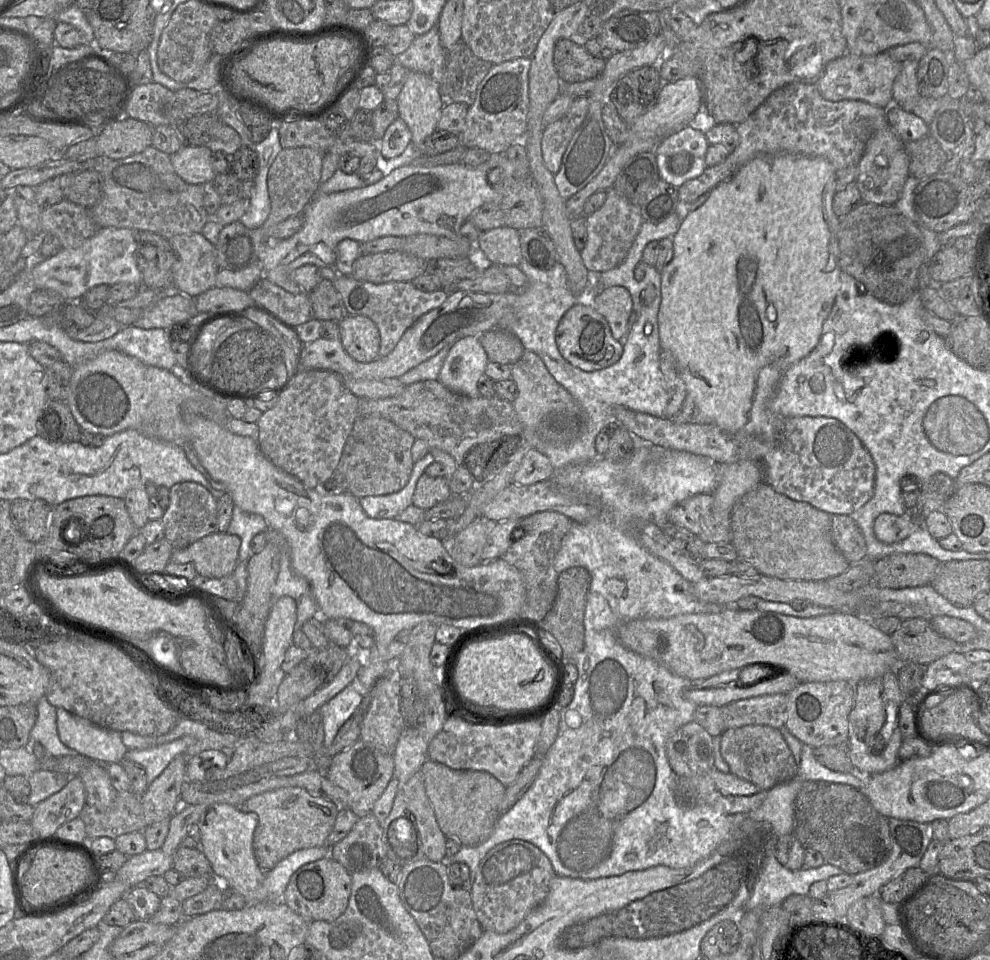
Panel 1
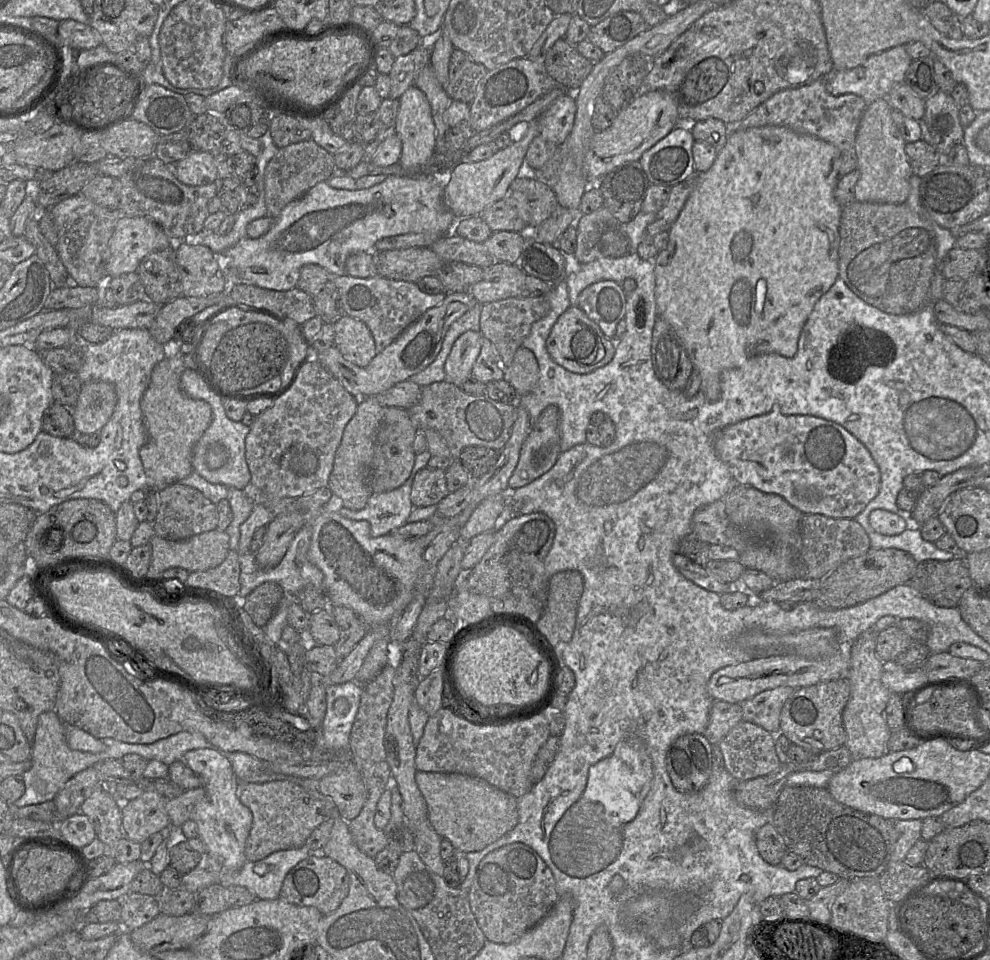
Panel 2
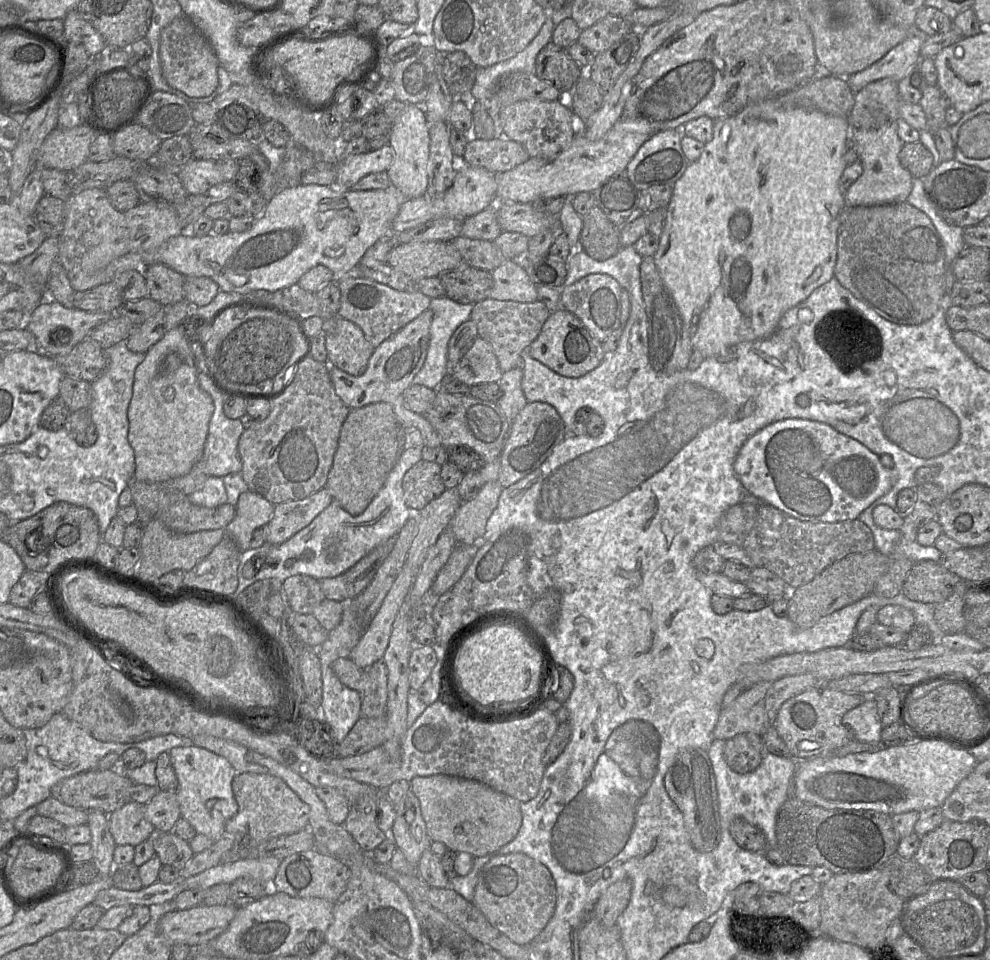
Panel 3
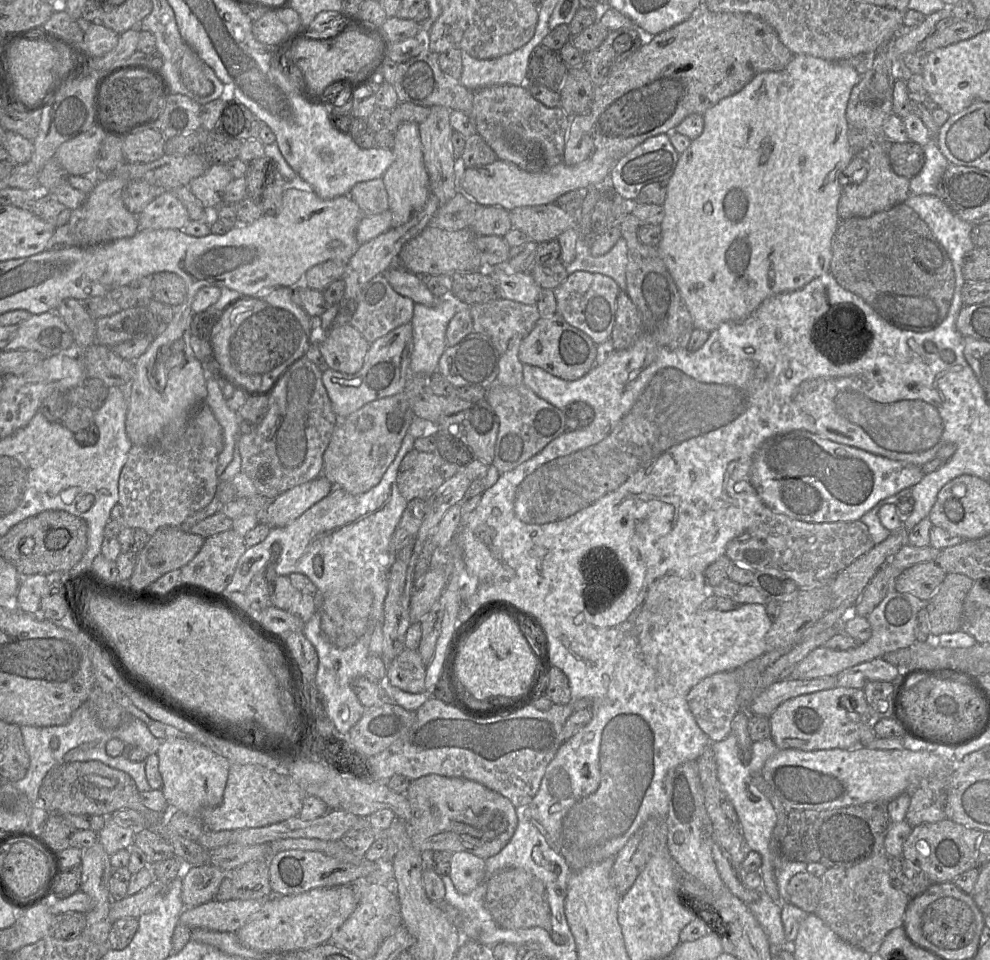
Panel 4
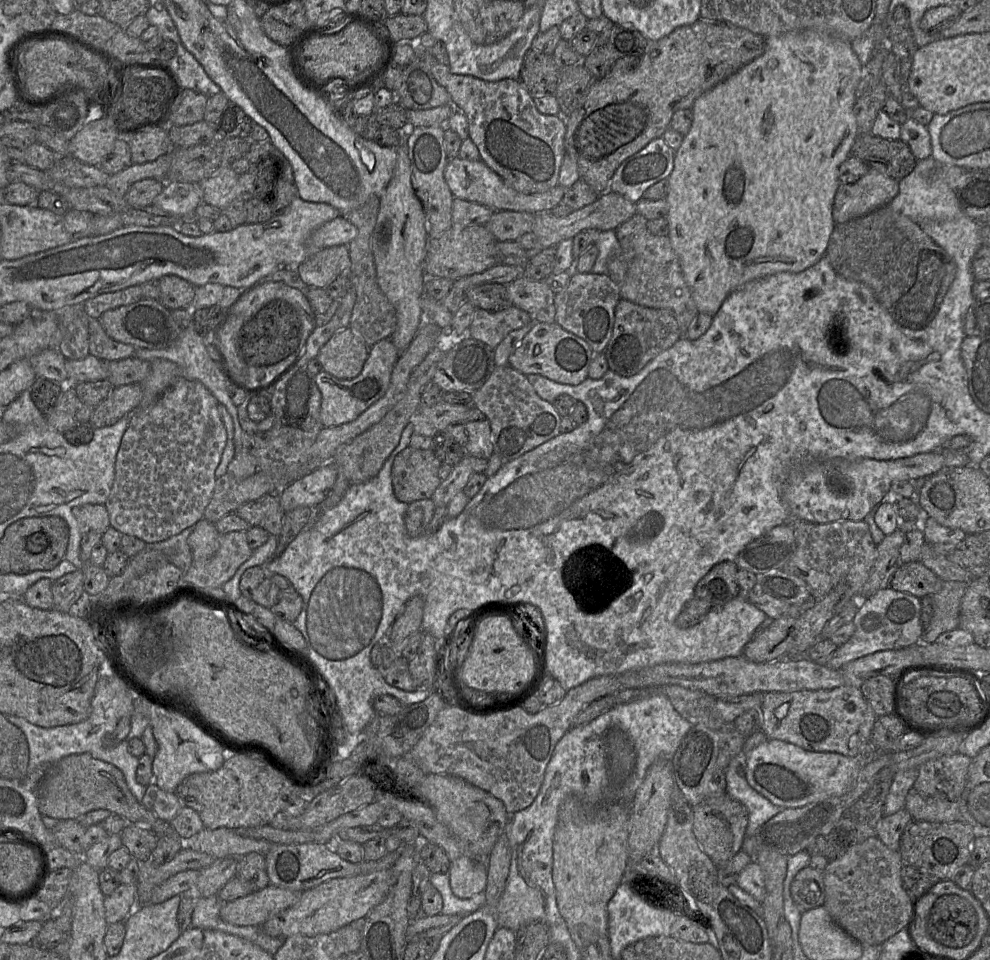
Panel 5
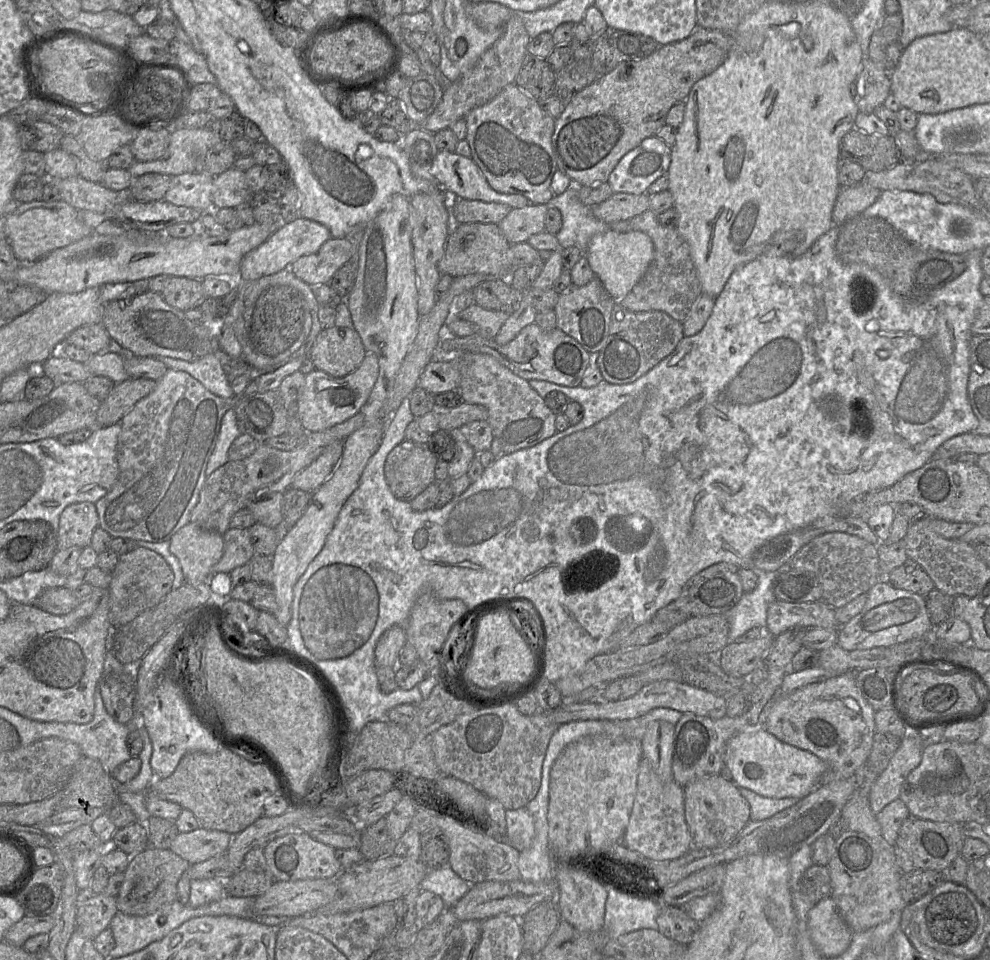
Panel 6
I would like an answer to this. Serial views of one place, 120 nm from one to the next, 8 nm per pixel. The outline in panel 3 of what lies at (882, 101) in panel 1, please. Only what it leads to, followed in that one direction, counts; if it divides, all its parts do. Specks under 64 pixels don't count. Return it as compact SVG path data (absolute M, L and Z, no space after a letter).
M917 31L910 34L869 67L845 77L850 89L856 93L867 84L884 78L900 81L919 62L920 48L926 36L929 35L922 35Z

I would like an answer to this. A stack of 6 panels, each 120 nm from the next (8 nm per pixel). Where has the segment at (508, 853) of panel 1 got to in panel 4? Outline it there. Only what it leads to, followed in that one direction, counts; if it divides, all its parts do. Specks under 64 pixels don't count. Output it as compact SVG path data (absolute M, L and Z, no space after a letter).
M522 868L502 870L487 876L485 907L494 921L502 928L510 930L542 927L551 932L551 910L544 884Z

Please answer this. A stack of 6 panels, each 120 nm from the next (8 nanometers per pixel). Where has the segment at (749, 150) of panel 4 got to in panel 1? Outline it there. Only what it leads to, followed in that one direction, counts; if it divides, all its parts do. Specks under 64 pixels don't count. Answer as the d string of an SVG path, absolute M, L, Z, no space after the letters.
M788 152L760 154L743 165L734 176L716 186L707 200L691 211L673 236L673 255L660 271L661 303L658 312L659 343L672 354L683 379L687 395L694 403L691 422L715 425L728 434L749 434L772 439L778 432L781 417L770 409L770 401L783 373L806 357L818 344L823 323L828 317L840 289L840 251L838 231L840 217L833 209L836 194L836 169L827 159Z

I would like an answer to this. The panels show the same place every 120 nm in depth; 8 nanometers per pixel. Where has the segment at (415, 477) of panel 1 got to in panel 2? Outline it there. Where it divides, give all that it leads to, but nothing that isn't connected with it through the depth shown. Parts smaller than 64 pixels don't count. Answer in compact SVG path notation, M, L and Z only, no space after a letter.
M427 449L415 456L415 462L409 478L400 487L381 493L372 493L366 506L361 510L350 510L341 507L337 512L355 521L365 520L370 524L372 537L392 533L407 523L414 506L410 495L416 473L427 467L431 454Z

